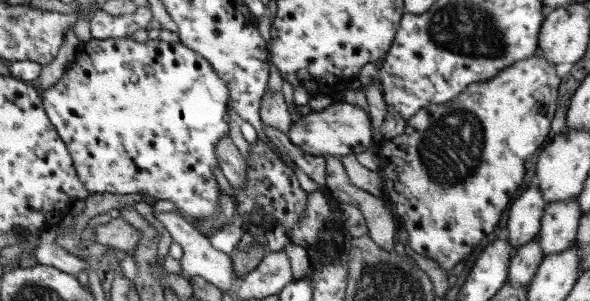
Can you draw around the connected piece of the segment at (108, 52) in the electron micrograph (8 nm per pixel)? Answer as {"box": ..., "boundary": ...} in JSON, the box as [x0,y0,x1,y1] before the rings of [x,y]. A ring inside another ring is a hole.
{"box":[40,38,230,222],"boundary":[[[91,38],[86,42],[77,44],[73,60],[67,64],[56,83],[44,89],[40,97],[48,121],[68,150],[78,180],[82,182],[82,185],[90,194],[110,192],[110,194],[122,194],[126,198],[129,194],[144,192],[146,196],[151,196],[156,200],[174,202],[176,210],[189,222],[207,219],[217,211],[217,198],[220,195],[220,190],[213,172],[220,167],[218,167],[215,153],[220,140],[228,137],[230,98],[225,82],[218,78],[217,73],[214,72],[208,61],[193,50],[186,48],[179,41],[168,43],[161,41],[159,38],[155,40],[147,38],[144,42],[134,42],[130,38],[108,38],[106,40]]]}

